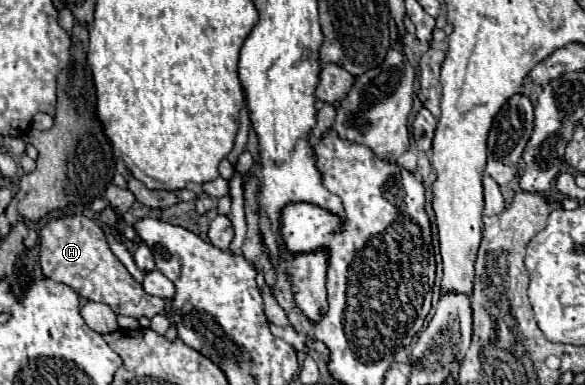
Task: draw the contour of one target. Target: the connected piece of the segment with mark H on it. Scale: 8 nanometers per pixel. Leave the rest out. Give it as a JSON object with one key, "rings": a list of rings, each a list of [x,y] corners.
{"rings":[[[83,214],[51,220],[41,230],[41,268],[47,278],[73,288],[85,300],[107,304],[115,314],[131,318],[153,318],[165,308],[161,298],[147,294],[143,286],[133,280],[127,268],[111,252],[101,226]]]}

